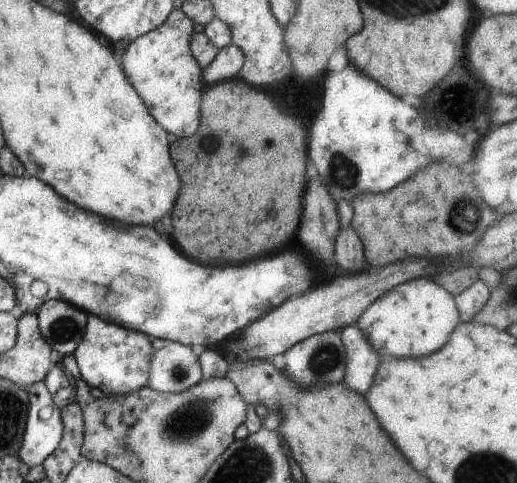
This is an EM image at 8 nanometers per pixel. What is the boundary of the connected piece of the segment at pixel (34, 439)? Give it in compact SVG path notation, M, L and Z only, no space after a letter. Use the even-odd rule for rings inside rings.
M43 381L27 385L29 406L23 445L17 453L29 467L40 465L60 443L63 436L61 408L52 399Z

